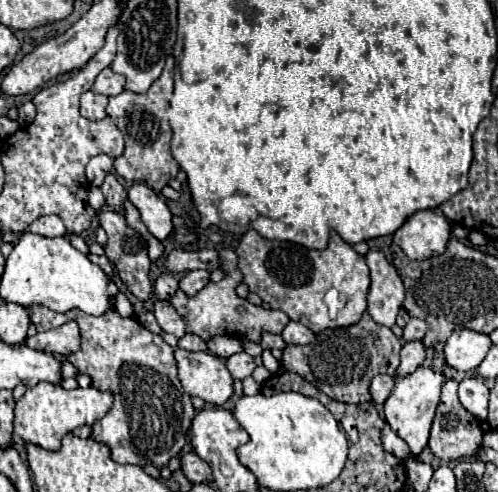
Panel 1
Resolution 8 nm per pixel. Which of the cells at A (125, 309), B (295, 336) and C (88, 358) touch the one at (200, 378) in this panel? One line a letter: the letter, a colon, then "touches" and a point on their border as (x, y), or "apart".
A: apart
B: apart
C: touches (178, 376)

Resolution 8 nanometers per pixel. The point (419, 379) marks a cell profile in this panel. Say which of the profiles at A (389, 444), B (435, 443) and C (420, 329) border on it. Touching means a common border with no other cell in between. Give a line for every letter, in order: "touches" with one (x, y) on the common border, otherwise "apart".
A: touches (398, 436)
B: touches (435, 414)
C: apart

